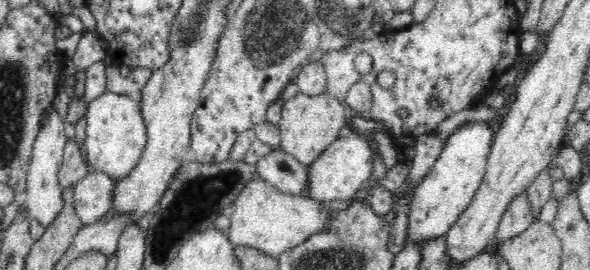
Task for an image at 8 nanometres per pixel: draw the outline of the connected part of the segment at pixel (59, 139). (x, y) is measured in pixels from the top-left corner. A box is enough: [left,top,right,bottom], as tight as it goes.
[25,107,67,228]

